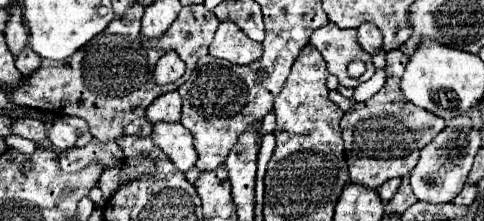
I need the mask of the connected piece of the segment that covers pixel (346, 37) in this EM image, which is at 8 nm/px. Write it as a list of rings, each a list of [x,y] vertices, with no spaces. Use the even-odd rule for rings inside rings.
[[[328,22],[326,26],[312,32],[310,44],[322,54],[322,58],[328,64],[328,72],[336,74],[342,86],[354,88],[354,86],[366,82],[376,70],[372,64],[372,56],[358,46],[354,30],[336,28],[336,24]],[[352,60],[362,60],[366,64],[366,72],[360,78],[350,78],[346,74],[346,66]]]

